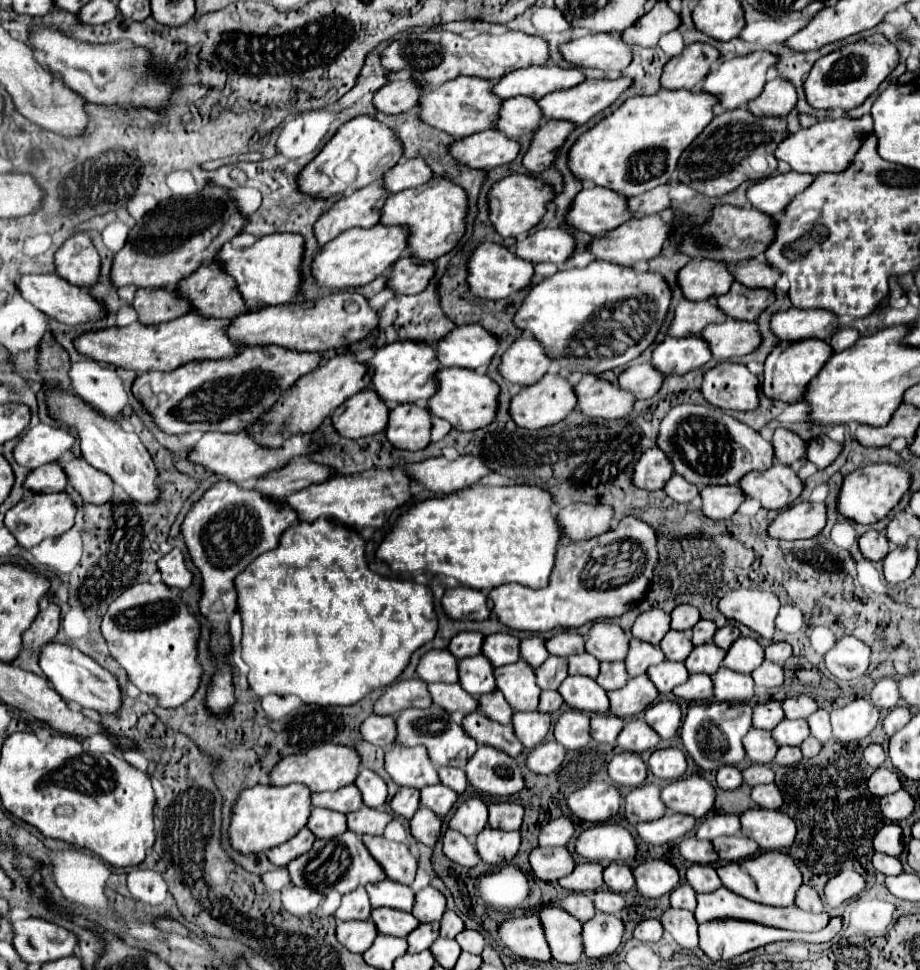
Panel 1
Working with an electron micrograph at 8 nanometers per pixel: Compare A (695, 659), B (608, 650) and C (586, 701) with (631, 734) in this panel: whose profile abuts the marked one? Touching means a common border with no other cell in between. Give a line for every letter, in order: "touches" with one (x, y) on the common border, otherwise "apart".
A: apart
B: apart
C: apart

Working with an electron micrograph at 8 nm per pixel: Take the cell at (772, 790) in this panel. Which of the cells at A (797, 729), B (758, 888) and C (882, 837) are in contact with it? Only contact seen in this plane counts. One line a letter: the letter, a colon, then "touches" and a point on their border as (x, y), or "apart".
A: apart
B: apart
C: apart

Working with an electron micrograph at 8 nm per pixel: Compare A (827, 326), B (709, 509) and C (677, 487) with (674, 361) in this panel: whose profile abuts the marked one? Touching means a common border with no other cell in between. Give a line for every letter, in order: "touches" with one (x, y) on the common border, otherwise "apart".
A: apart
B: apart
C: apart

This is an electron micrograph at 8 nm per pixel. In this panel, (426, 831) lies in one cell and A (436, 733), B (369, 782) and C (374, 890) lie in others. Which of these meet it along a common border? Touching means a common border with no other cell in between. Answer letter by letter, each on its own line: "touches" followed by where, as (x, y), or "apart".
A: apart
B: apart
C: apart

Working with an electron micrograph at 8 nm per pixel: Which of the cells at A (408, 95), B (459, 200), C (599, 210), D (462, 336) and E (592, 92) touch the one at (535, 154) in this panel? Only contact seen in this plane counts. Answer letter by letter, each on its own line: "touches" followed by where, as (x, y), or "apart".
A: apart
B: apart
C: apart
D: apart
E: touches (561, 120)

